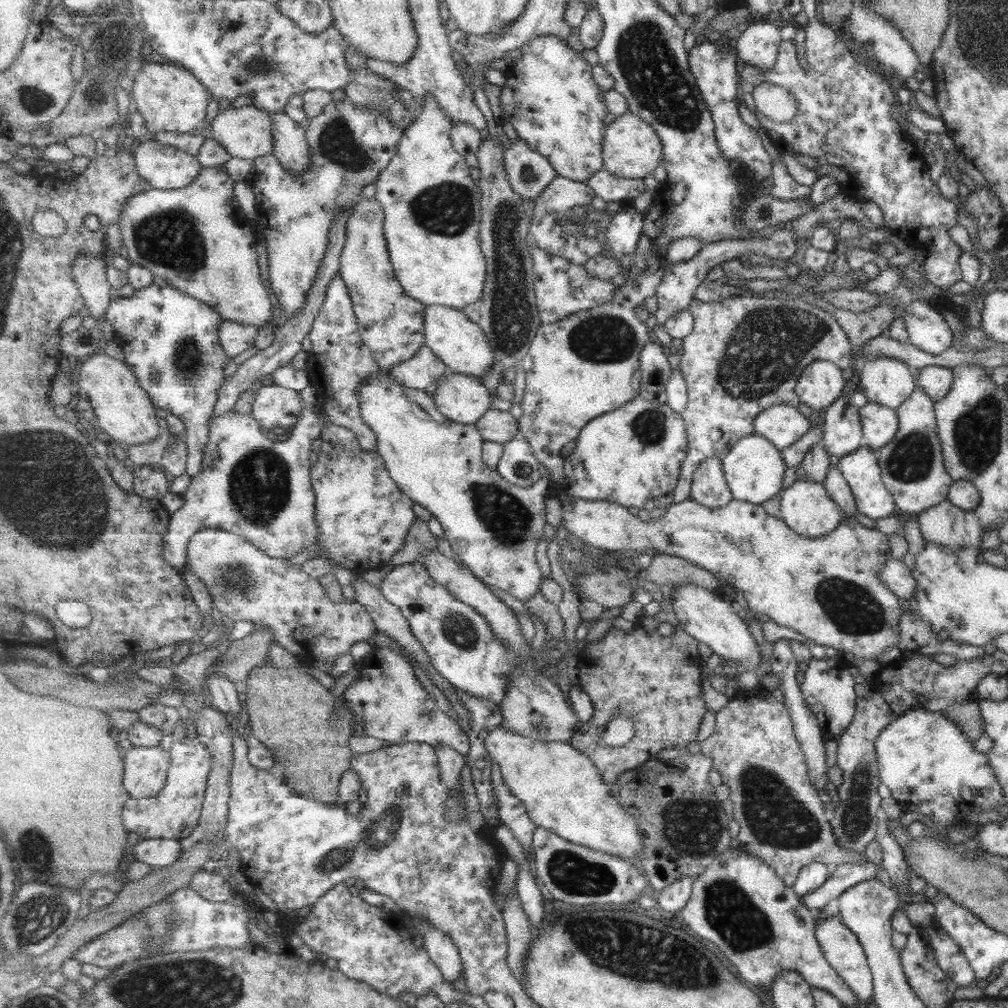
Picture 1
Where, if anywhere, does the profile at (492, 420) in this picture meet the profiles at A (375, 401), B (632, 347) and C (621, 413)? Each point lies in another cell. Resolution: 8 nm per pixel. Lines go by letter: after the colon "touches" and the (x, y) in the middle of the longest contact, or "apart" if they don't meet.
A: touches (480, 432)
B: touches (519, 429)
C: apart

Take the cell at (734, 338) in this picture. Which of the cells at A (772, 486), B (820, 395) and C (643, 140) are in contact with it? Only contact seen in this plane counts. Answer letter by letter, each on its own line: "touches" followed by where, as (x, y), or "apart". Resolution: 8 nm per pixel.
A: touches (738, 441)
B: touches (812, 361)
C: apart

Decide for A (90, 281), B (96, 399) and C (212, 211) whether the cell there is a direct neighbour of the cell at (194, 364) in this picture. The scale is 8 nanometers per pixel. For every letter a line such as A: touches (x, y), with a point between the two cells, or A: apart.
A: touches (108, 307)
B: touches (140, 384)
C: touches (200, 299)

